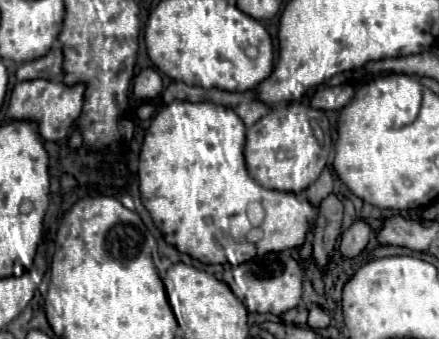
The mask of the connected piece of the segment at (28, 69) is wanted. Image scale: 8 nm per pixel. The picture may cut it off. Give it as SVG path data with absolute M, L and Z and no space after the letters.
M56 42L56 46L46 56L22 64L16 72L18 80L34 80L34 78L58 80L62 78L62 74L64 74L64 54L60 42Z

